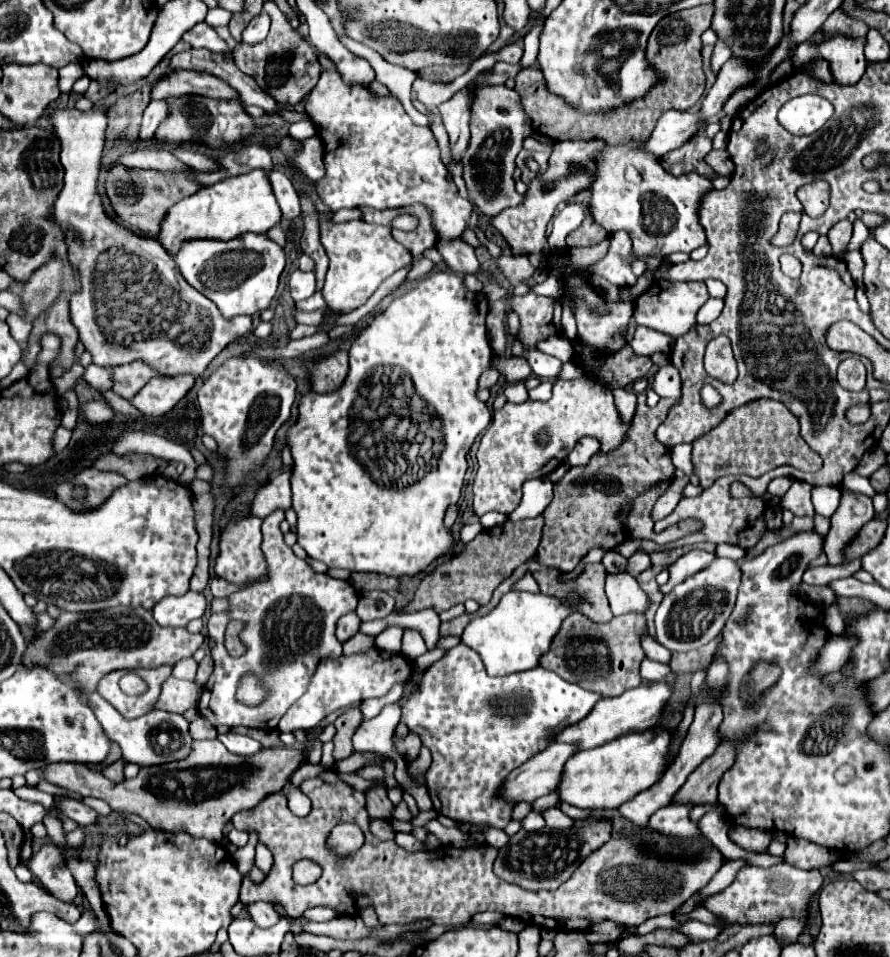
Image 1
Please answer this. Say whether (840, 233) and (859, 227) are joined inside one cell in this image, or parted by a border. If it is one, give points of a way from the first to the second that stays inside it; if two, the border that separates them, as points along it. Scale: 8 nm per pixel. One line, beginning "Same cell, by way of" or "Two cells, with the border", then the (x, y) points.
Two cells, with the border (845, 252), (845, 250), (847, 249), (847, 244), (849, 244), (850, 239), (853, 235), (853, 223)

